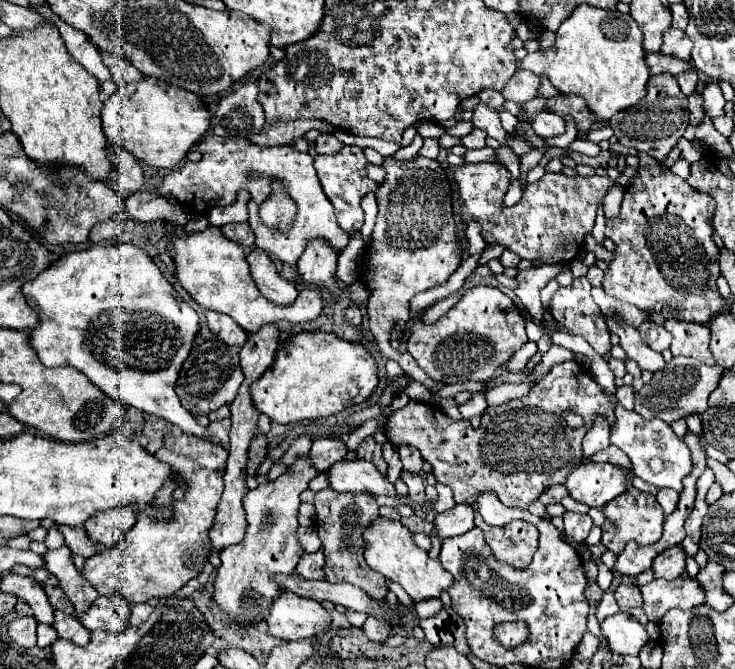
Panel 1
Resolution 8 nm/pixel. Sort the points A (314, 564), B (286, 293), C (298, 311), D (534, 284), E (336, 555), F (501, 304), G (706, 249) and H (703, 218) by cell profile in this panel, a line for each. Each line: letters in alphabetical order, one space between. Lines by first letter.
A
B
C
D
E
F
G H

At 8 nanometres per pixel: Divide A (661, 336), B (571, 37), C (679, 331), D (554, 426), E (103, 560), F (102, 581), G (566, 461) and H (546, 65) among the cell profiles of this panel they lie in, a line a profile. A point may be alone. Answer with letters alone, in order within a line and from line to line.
A
B H
C
D G
E F

